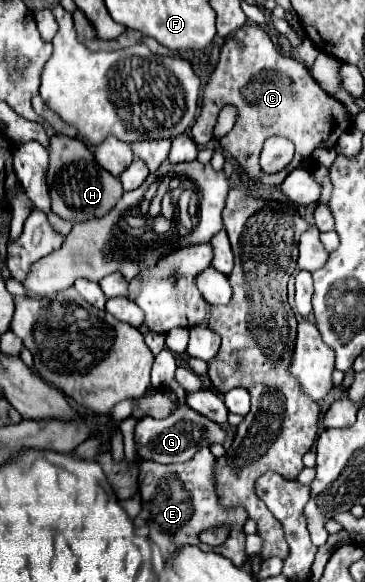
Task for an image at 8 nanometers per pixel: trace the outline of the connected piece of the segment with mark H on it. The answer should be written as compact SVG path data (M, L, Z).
M65 135L51 137L47 185L51 193L53 213L71 223L83 223L107 215L123 195L121 181L95 161L93 153L85 147L85 143L81 139L71 139Z

